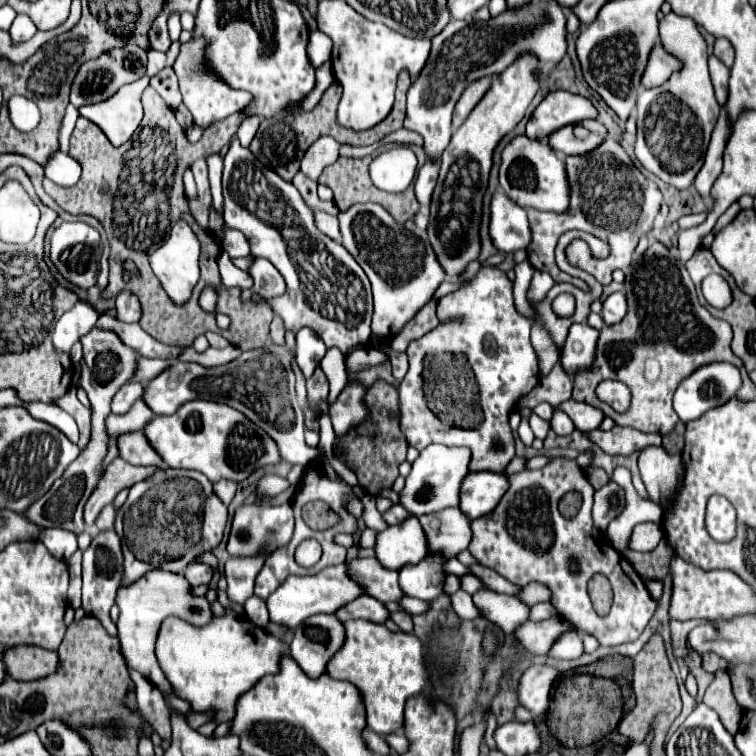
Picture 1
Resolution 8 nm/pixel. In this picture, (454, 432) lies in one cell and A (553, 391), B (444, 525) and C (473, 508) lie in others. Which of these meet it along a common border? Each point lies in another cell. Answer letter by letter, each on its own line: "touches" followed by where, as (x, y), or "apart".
A: touches (528, 392)
B: apart
C: touches (486, 470)

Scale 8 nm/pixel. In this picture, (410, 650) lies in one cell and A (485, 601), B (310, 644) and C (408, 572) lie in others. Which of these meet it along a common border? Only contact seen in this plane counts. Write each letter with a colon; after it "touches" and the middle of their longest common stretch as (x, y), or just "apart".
A: apart
B: touches (336, 650)
C: apart

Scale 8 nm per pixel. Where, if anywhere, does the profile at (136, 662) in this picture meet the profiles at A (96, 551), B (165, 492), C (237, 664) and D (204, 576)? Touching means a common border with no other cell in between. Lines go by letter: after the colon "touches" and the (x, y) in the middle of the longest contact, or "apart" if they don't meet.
A: touches (116, 594)
B: touches (152, 570)
C: touches (156, 640)
D: touches (186, 579)

